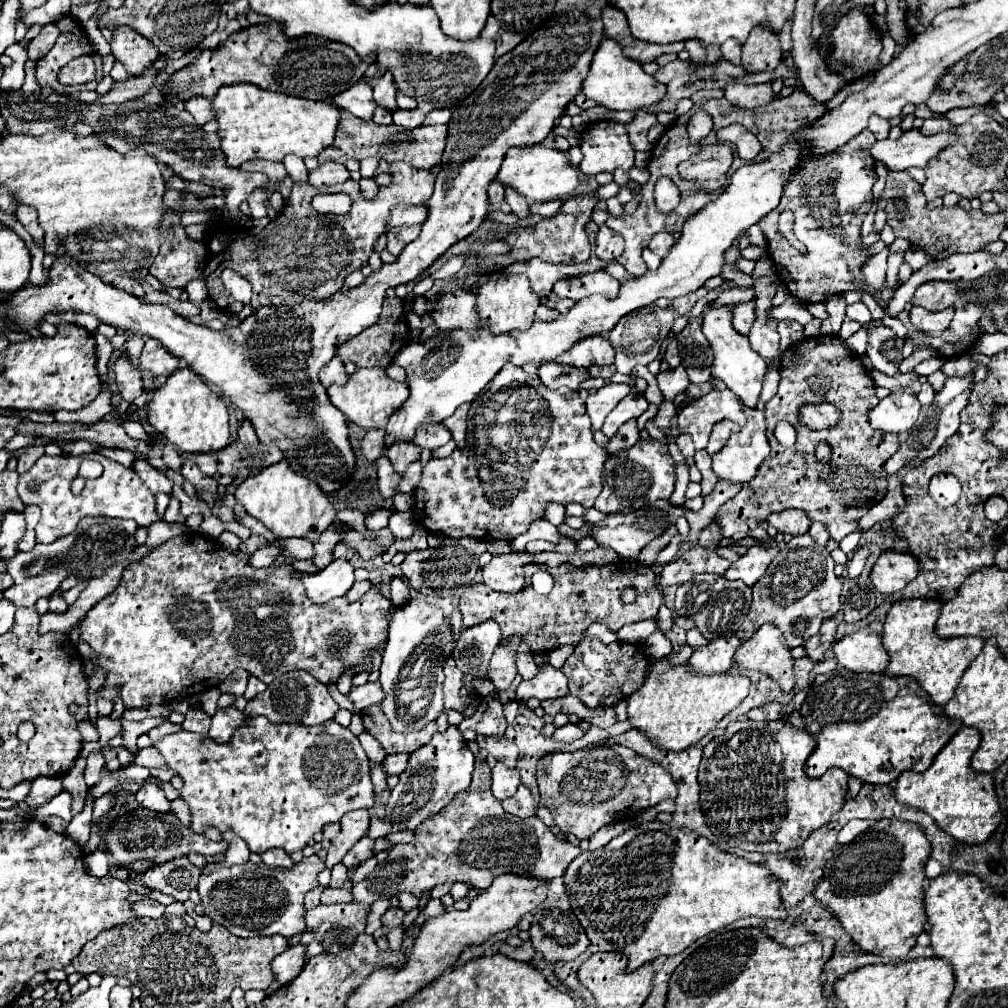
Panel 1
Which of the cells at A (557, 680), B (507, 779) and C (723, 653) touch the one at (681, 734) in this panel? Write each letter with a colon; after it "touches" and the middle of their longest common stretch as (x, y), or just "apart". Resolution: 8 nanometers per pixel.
A: apart
B: apart
C: touches (702, 673)

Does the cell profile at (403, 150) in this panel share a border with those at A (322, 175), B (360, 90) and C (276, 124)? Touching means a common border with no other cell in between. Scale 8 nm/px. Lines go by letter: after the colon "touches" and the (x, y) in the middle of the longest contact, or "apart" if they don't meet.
A: touches (331, 161)
B: touches (354, 114)
C: touches (334, 134)

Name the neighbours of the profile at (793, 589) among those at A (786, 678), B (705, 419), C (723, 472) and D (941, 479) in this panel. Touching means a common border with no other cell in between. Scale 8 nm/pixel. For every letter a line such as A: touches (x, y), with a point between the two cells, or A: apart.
A: touches (776, 627)
B: apart
C: apart
D: apart

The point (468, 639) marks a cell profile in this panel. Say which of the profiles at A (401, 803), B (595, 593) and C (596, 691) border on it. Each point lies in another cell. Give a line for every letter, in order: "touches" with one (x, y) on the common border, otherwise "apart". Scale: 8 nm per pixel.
A: apart
B: touches (488, 620)
C: apart

